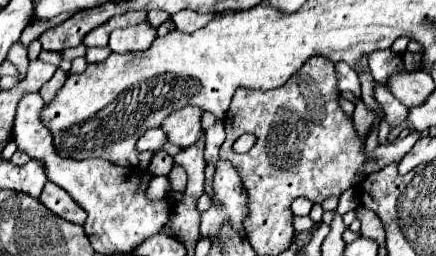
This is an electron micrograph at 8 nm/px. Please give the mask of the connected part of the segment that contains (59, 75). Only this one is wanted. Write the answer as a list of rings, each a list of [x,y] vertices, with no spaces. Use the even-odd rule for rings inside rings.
[[[57,69],[57,73],[41,87],[43,99],[45,99],[45,101],[51,101],[51,99],[55,97],[55,93],[59,91],[59,87],[65,83],[65,79],[67,79],[67,73],[63,73],[61,69]]]

